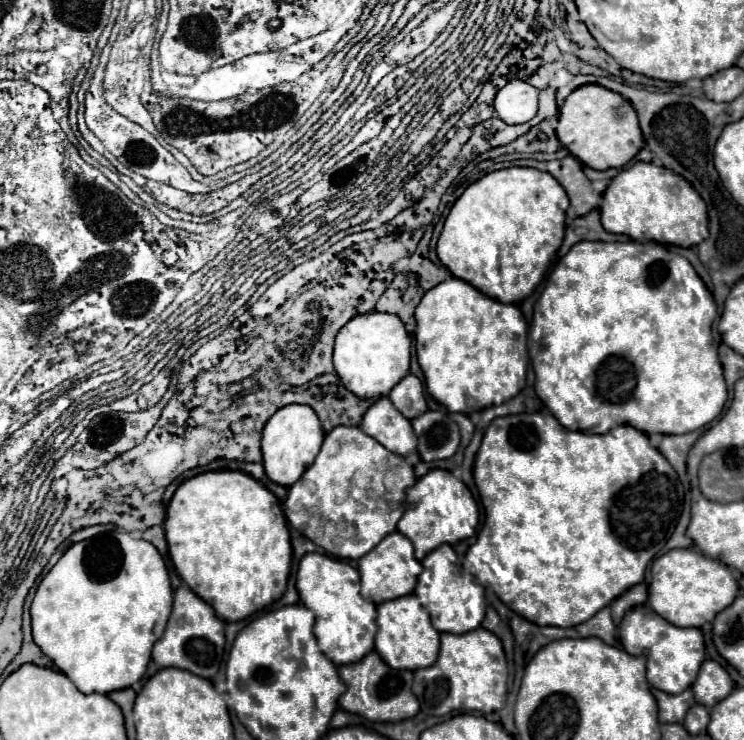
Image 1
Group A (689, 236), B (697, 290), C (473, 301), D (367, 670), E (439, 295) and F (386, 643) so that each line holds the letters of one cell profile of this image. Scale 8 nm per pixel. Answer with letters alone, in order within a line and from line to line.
A
B
C E
D
F

